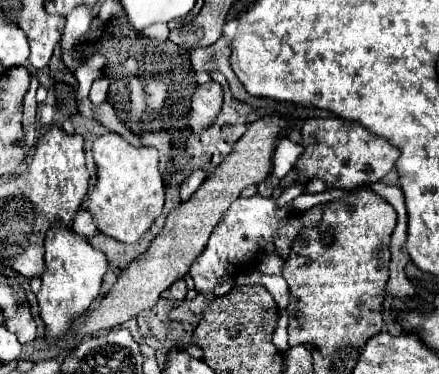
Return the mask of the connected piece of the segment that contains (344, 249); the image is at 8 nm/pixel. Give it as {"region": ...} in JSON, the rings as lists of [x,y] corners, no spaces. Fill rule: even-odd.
{"region":[[[361,188],[345,196],[341,202],[331,202],[317,228],[307,228],[299,232],[293,240],[293,252],[283,266],[283,278],[289,284],[291,298],[287,306],[289,314],[289,346],[307,344],[325,356],[337,356],[347,346],[351,350],[361,350],[373,334],[379,334],[385,326],[383,302],[385,286],[389,280],[389,238],[395,228],[397,216],[393,206],[389,206],[381,196],[369,188]],[[325,230],[333,232],[333,244],[321,244],[321,234]]]}

